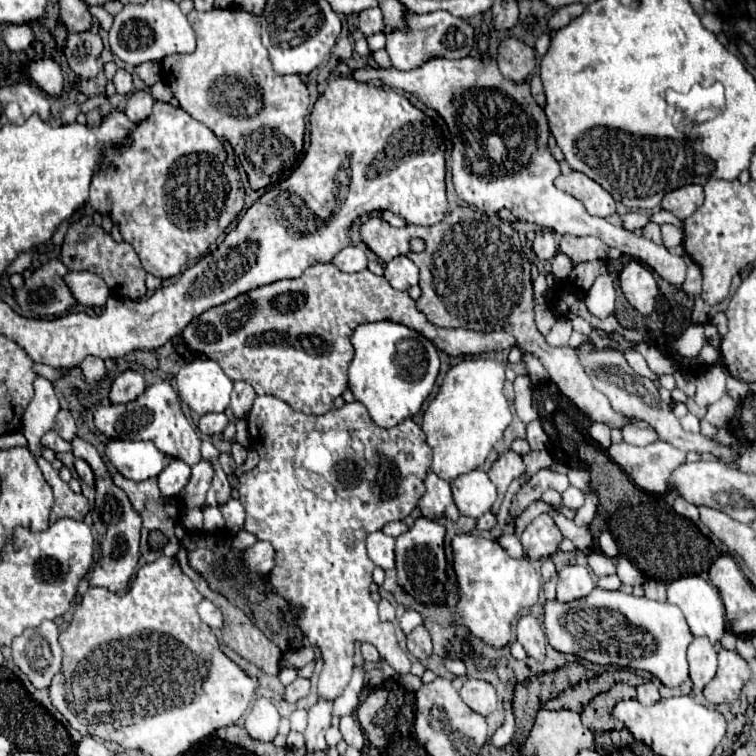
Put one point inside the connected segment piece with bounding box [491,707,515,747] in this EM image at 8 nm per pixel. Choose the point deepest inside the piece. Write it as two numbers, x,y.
502,736

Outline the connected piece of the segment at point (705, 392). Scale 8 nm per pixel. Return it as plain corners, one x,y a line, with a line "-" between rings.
719,365
709,367
709,371
705,371
705,375
697,381
697,393
695,393
697,405
707,407
719,401
721,395
725,393
725,381
727,381
727,371
723,371

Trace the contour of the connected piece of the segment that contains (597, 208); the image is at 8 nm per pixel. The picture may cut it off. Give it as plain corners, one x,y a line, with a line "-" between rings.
583,173
559,175
555,179
555,185
561,191
579,199
585,205
585,209
595,217
609,217
615,213
615,199
611,197
611,193

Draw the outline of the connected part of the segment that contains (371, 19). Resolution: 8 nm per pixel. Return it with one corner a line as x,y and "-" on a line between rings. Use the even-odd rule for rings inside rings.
379,7
361,11
359,17
357,17
357,21
359,21
359,31
361,31
365,37
375,35
375,33
383,33
383,29
385,29
383,13
381,13

